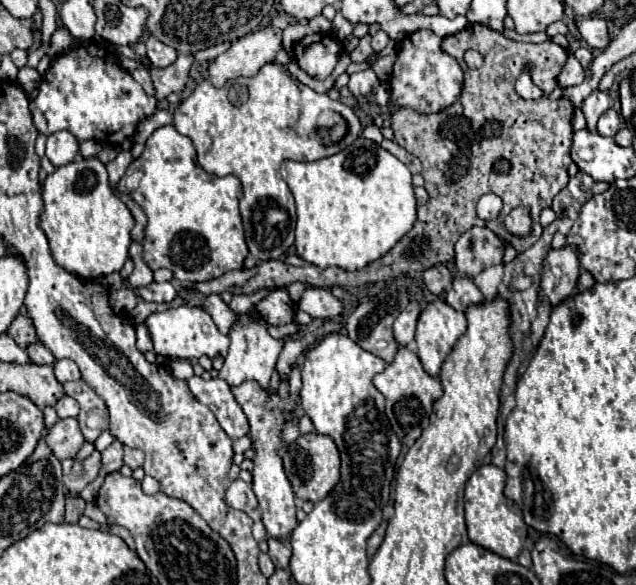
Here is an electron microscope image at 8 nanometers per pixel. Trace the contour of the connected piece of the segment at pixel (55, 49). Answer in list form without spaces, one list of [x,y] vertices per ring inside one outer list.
[[[60,27],[60,29],[56,29],[54,31],[54,35],[52,35],[52,45],[46,49],[46,47],[40,47],[42,51],[44,51],[44,55],[50,55],[50,57],[54,57],[56,53],[64,53],[70,49],[70,45],[74,40],[74,37],[64,29],[64,27]]]

